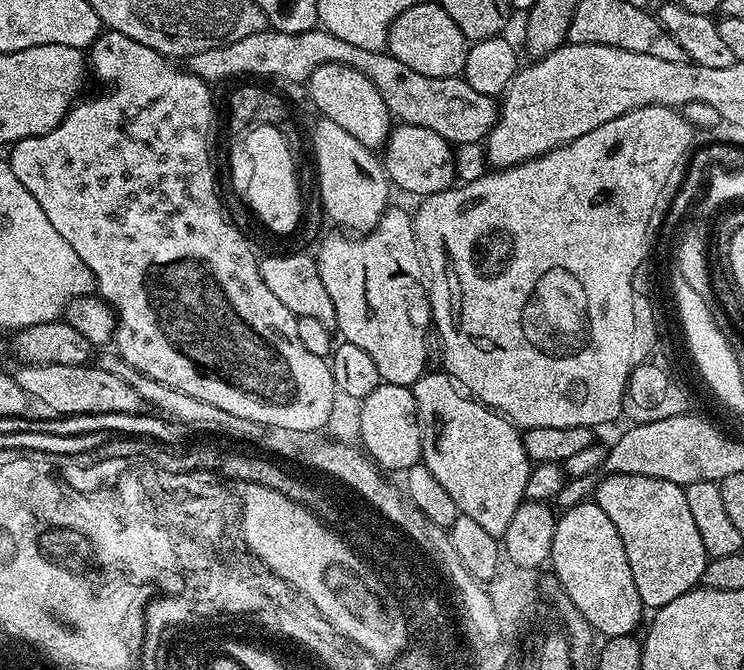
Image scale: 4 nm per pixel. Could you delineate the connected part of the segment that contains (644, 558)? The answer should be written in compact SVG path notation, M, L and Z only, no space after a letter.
M608 474L603 478L605 480L601 479L596 485L594 503L606 510L606 518L610 518L618 529L618 538L622 538L622 546L630 562L630 574L634 574L634 586L638 586L638 598L645 609L655 610L666 606L674 602L674 598L697 587L710 558L702 546L698 526L694 526L690 506L686 506L683 487L662 478L646 478L638 474Z

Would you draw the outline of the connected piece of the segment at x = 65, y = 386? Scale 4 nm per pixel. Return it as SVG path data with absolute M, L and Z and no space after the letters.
M87 363L80 365L27 364L14 372L15 380L30 394L37 405L45 404L52 412L81 418L84 415L110 415L112 413L139 413L140 396L117 375Z

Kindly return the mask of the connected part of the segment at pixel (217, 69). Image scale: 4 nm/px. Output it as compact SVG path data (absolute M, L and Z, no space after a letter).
M320 26L302 34L286 34L271 30L255 32L246 38L238 38L238 42L230 42L222 46L214 46L210 50L202 50L198 54L187 57L186 60L188 71L194 73L198 78L208 81L212 86L216 86L219 80L230 79L231 76L246 76L242 78L281 76L284 80L307 82L310 74L314 74L314 70L318 70L318 66L326 66L327 64L345 64L362 74L366 74L366 78L370 78L370 82L374 82L378 94L382 94L382 102L386 102L388 111L399 123L410 126L426 126L426 130L434 130L434 134L442 134L442 138L446 138L453 146L471 146L470 144L476 143L479 145L496 124L497 101L486 94L478 94L478 90L474 90L474 86L467 84L460 76L430 78L426 74L418 74L418 70L410 70L410 66L406 66L406 62L398 62L398 58L384 52L362 50L360 46L350 46L350 42L342 42L342 38L325 32Z

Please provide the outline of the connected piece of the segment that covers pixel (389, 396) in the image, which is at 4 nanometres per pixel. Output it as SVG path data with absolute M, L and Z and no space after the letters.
M380 383L361 400L361 430L358 437L364 452L389 474L403 474L410 466L421 463L422 437L420 415L409 386Z

